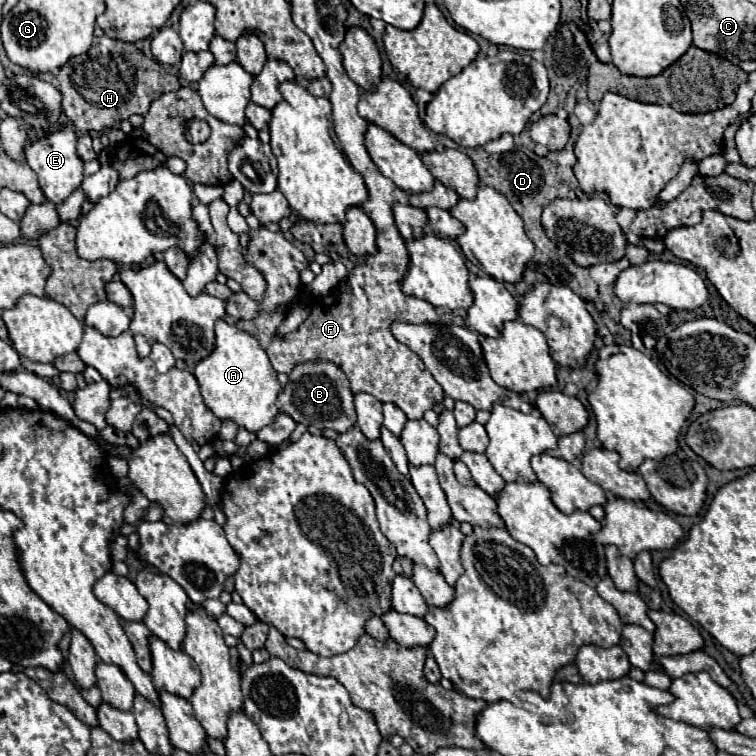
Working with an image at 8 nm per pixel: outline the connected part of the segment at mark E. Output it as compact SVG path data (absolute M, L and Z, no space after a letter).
M61 126L59 130L47 134L47 140L33 140L35 144L25 146L25 160L35 174L39 174L39 186L47 200L61 204L83 180L83 160L77 156L77 134L73 126Z

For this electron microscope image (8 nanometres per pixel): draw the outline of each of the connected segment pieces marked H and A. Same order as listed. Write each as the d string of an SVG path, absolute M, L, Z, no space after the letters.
M95 36L91 50L71 58L57 70L55 78L63 96L63 112L81 132L109 130L119 120L149 112L151 102L161 94L181 88L177 76L169 74L153 58L147 58L133 42L121 42L109 36Z
M223 318L215 324L213 352L193 366L193 374L201 386L201 396L207 408L221 420L229 418L237 426L257 432L271 424L279 414L275 400L281 392L281 384L277 382L277 372L273 370L265 350L259 346L257 338Z

